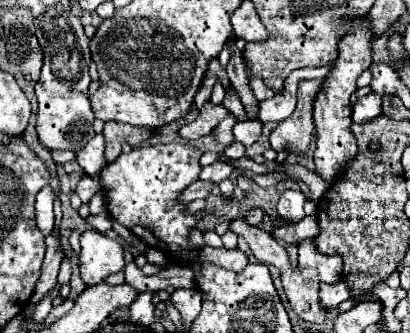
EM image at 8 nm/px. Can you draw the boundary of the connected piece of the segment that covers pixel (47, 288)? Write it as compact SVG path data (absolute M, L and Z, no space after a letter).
M51 234L45 238L45 244L47 244L47 252L45 252L45 260L41 266L41 278L31 296L31 304L37 304L39 300L43 300L57 286L57 272L59 272L61 258L63 258L59 254L59 240L55 238L55 234Z

